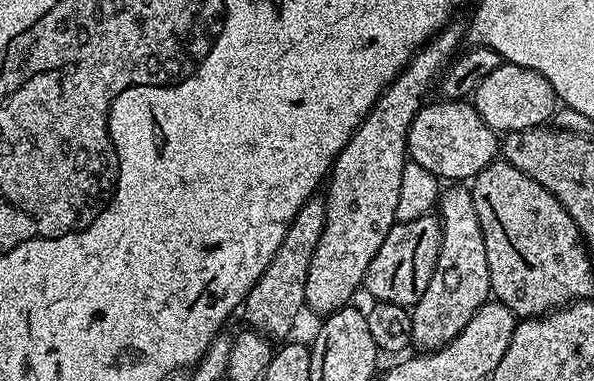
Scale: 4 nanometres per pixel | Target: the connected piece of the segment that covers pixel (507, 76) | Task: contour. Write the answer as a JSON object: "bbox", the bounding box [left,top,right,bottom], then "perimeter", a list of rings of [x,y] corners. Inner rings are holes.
{"bbox":[474,62,558,133],"perimeter":[[[501,62],[494,73],[477,85],[474,92],[474,106],[476,111],[490,125],[490,129],[497,133],[507,133],[518,129],[545,126],[555,116],[558,110],[558,100],[550,81],[542,77],[534,69],[526,69],[522,65]]]}

